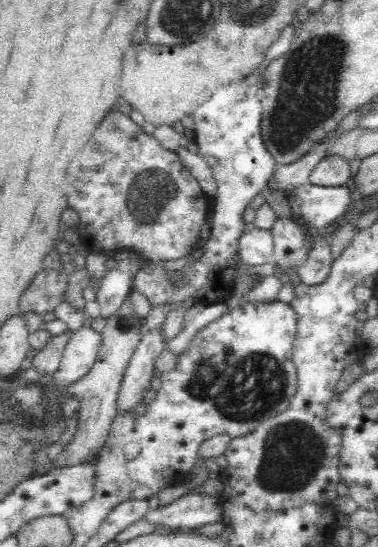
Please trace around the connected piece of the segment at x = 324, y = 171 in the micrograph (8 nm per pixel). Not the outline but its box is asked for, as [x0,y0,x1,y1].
[308,156,353,187]

